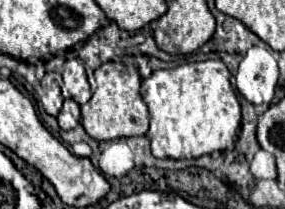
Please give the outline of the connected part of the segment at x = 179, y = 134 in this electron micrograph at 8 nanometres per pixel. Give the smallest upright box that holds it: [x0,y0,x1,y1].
[141,59,241,159]

